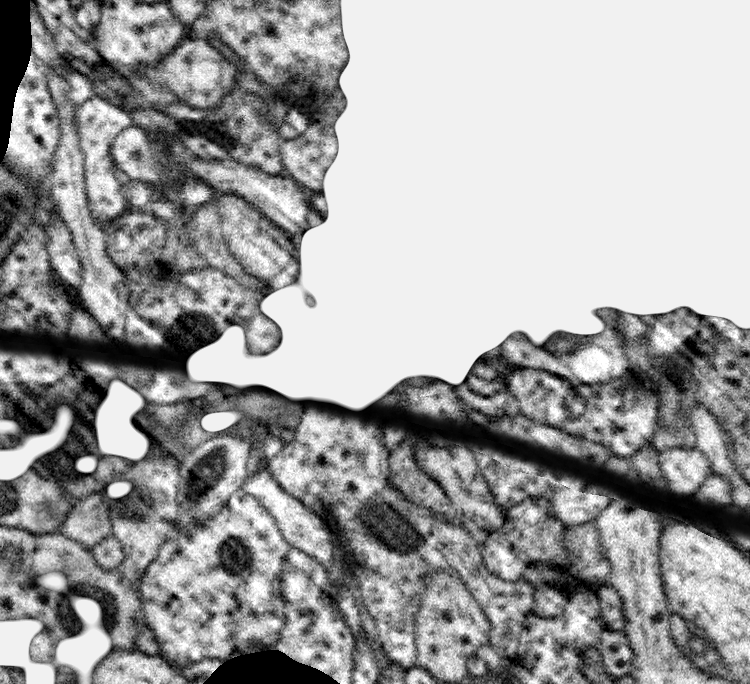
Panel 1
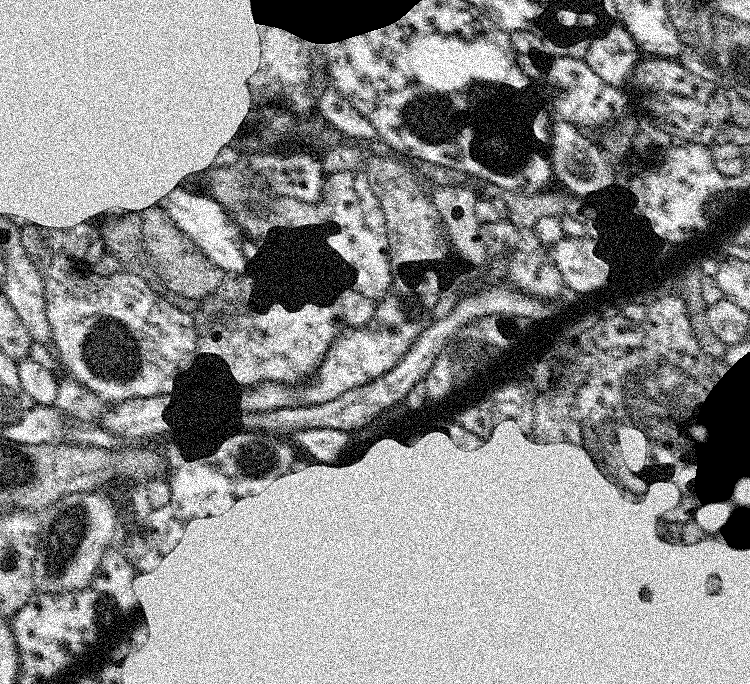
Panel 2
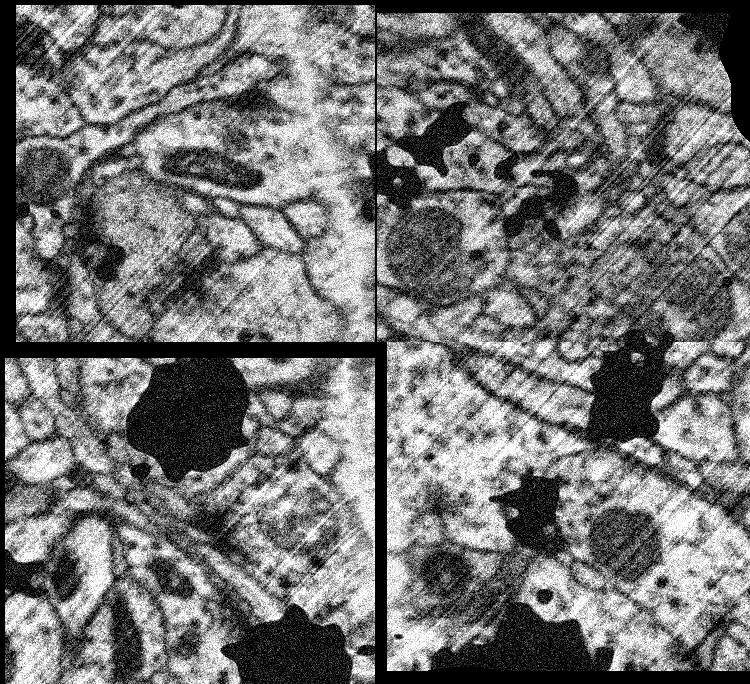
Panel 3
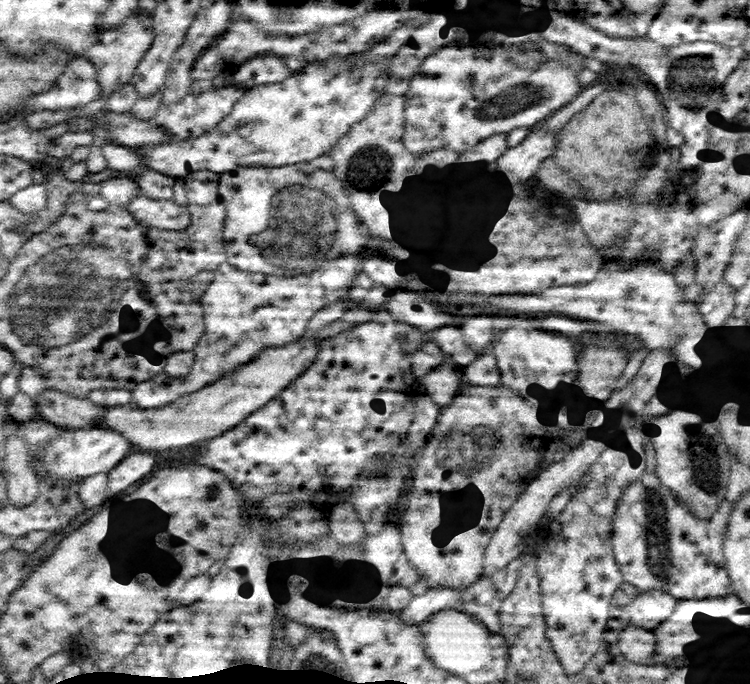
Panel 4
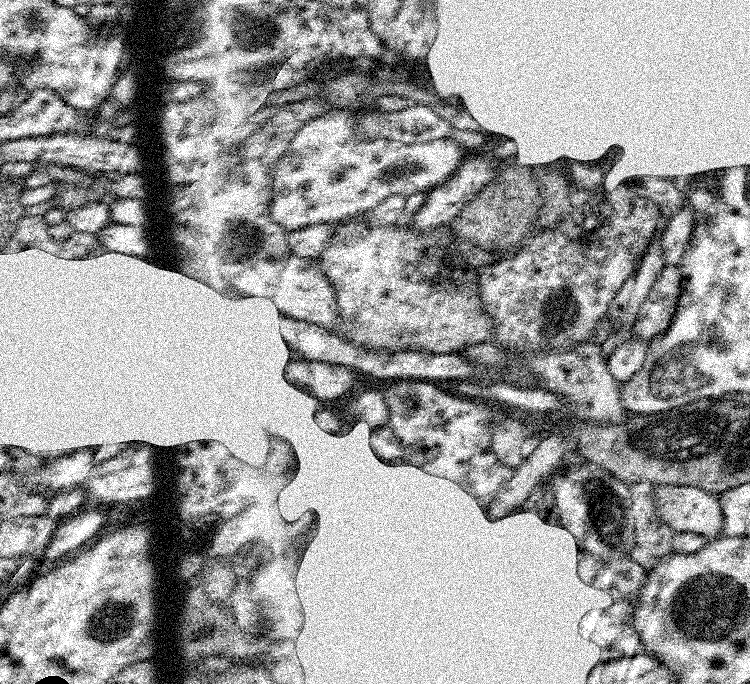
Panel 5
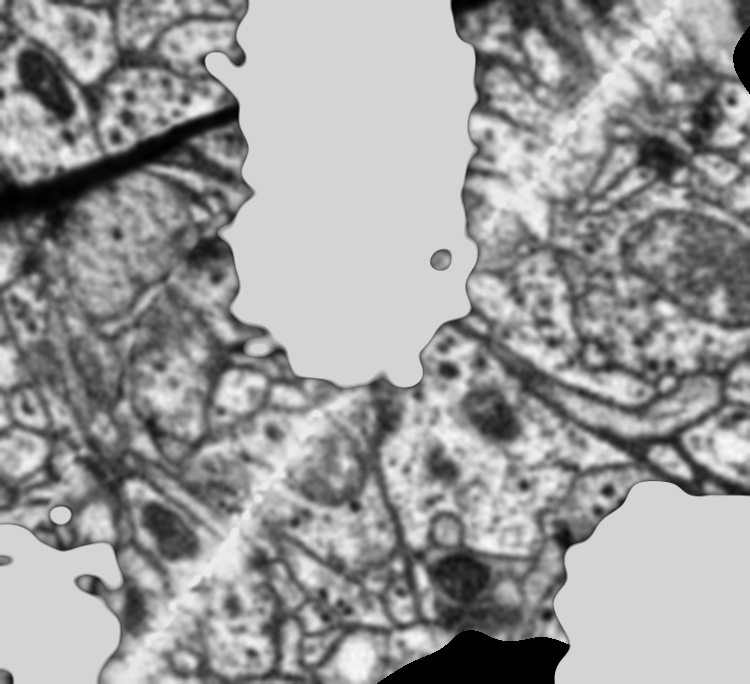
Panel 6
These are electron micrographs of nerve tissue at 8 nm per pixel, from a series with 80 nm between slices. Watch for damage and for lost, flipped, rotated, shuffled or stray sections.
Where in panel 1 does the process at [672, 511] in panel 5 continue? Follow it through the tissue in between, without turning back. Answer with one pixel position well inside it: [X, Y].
[89, 521]

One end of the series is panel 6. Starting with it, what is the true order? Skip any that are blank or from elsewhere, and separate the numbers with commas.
6, 3, 4, 5, 2, 1

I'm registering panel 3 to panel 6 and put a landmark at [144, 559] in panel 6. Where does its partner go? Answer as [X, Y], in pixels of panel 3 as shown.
[136, 603]

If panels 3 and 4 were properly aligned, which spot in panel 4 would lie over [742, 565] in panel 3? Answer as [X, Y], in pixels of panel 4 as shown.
[43, 599]

